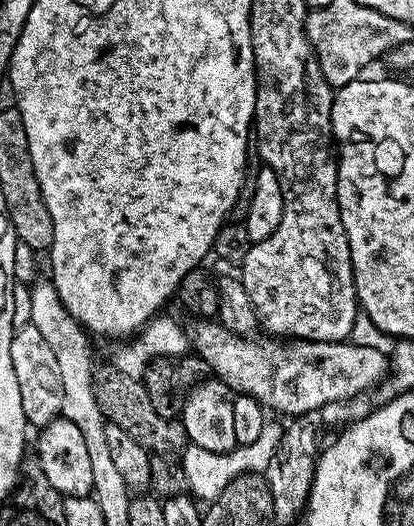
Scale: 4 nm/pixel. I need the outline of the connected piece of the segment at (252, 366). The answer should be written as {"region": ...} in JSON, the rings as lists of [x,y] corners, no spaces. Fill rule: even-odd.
{"region":[[[214,320],[203,321],[199,326],[202,327],[192,334],[192,344],[194,348],[195,346],[198,348],[203,360],[215,370],[213,373],[222,379],[231,391],[252,396],[267,411],[279,410],[282,414],[288,414],[287,416],[297,416],[333,402],[344,402],[349,397],[375,389],[388,374],[387,354],[373,348],[357,346],[350,340],[345,342],[294,340],[285,350],[281,346],[283,345],[281,341],[270,336],[262,336],[258,346],[253,346],[249,337],[234,334]]]}

